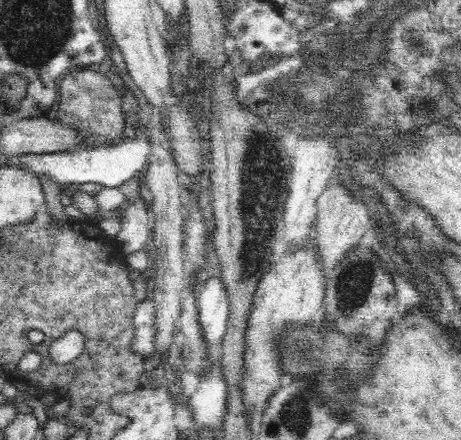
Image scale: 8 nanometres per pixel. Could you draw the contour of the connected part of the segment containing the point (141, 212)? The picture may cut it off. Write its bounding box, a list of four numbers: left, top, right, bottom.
[110,196,152,255]

